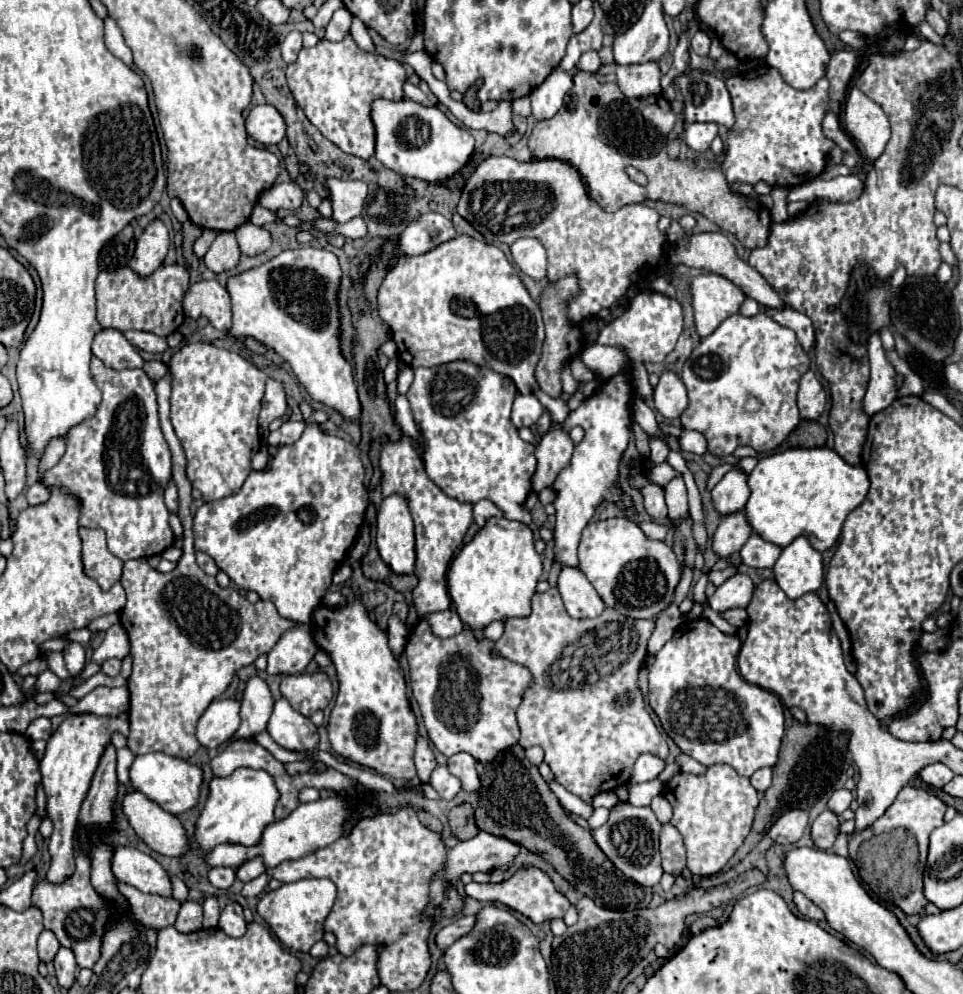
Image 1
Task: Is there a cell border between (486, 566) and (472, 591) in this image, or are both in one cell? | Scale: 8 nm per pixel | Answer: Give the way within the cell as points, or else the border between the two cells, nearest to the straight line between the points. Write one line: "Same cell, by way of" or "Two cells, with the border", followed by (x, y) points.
Same cell, by way of (475, 576)

